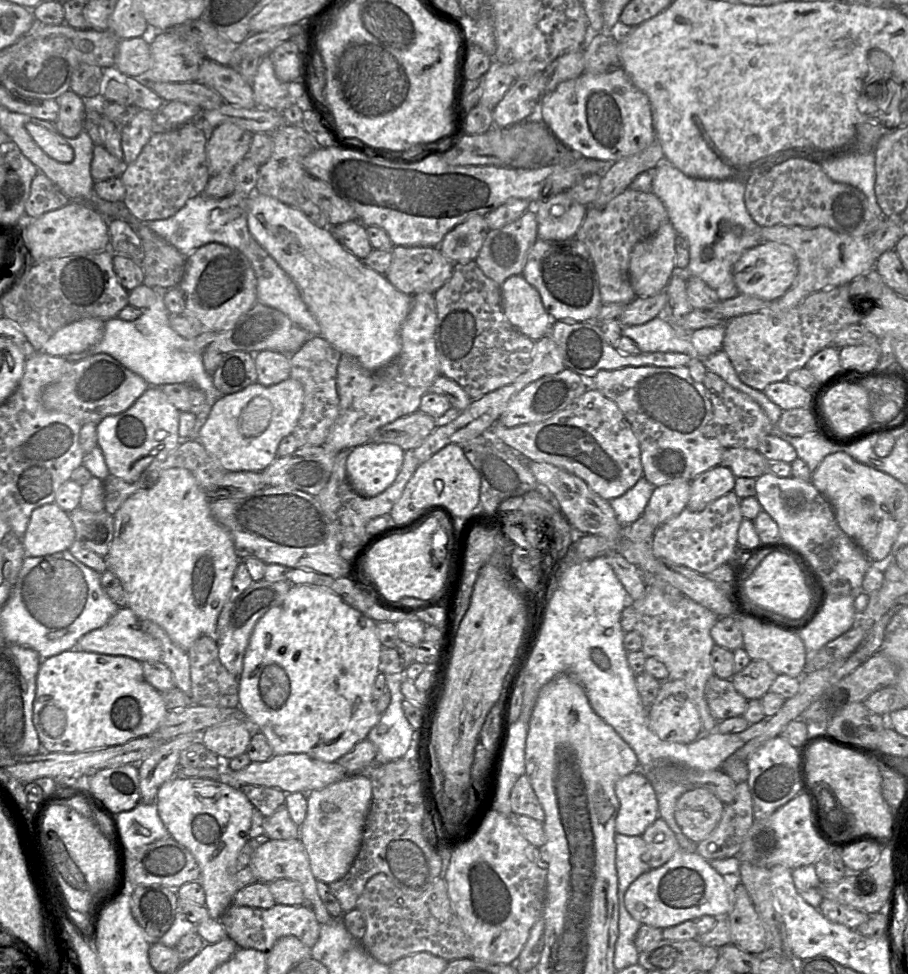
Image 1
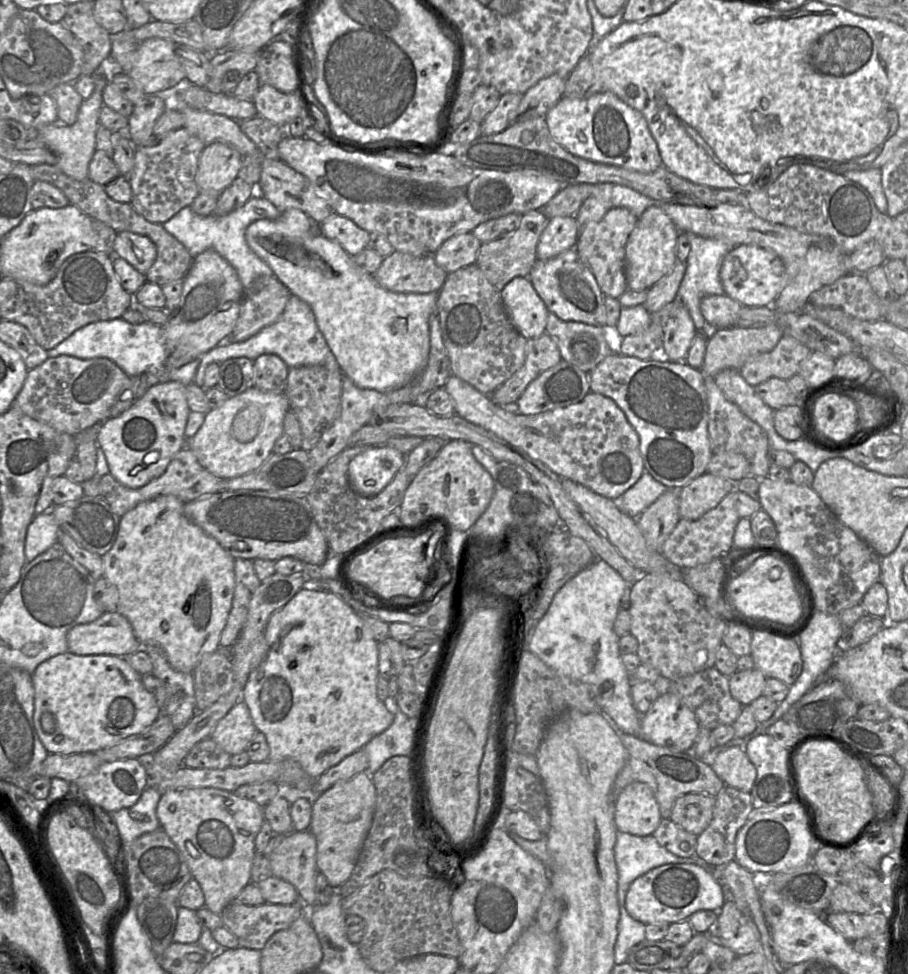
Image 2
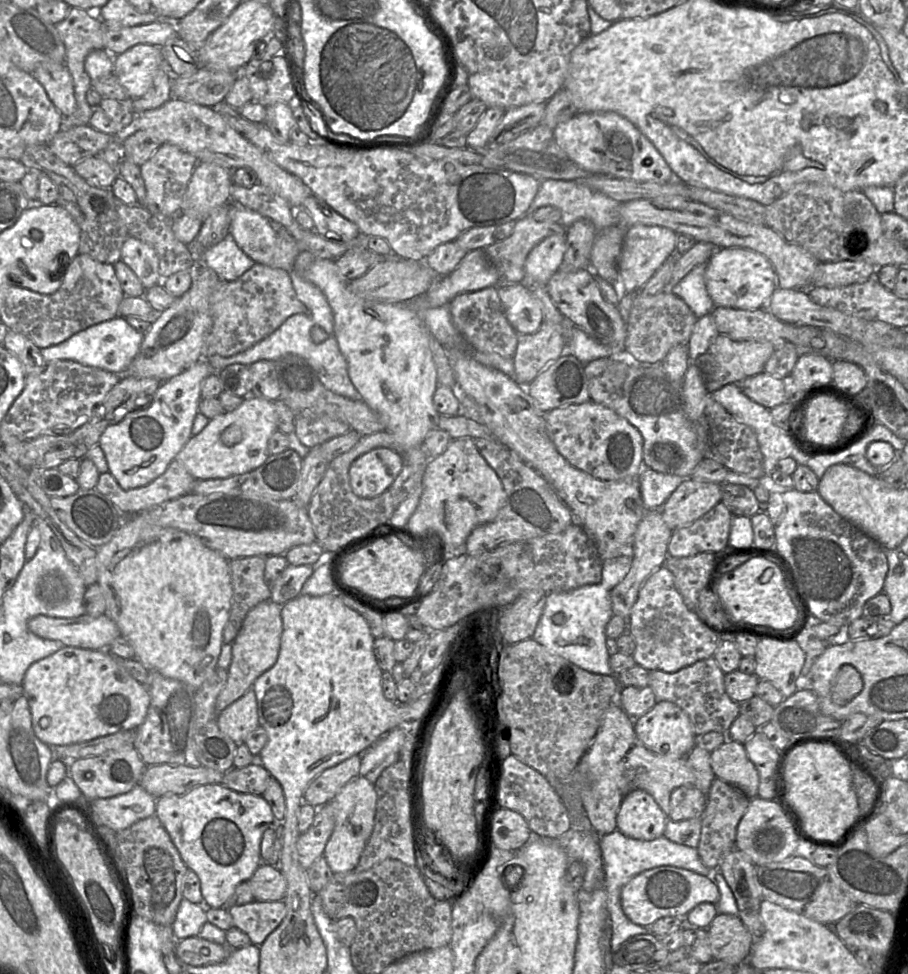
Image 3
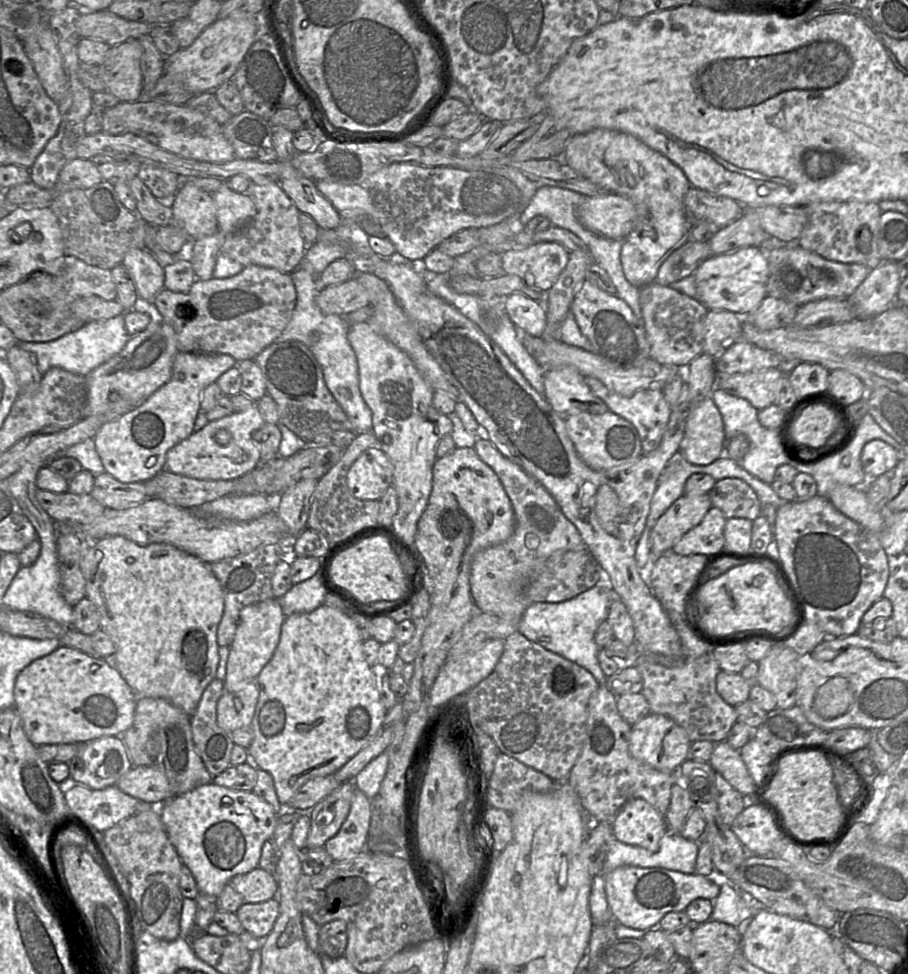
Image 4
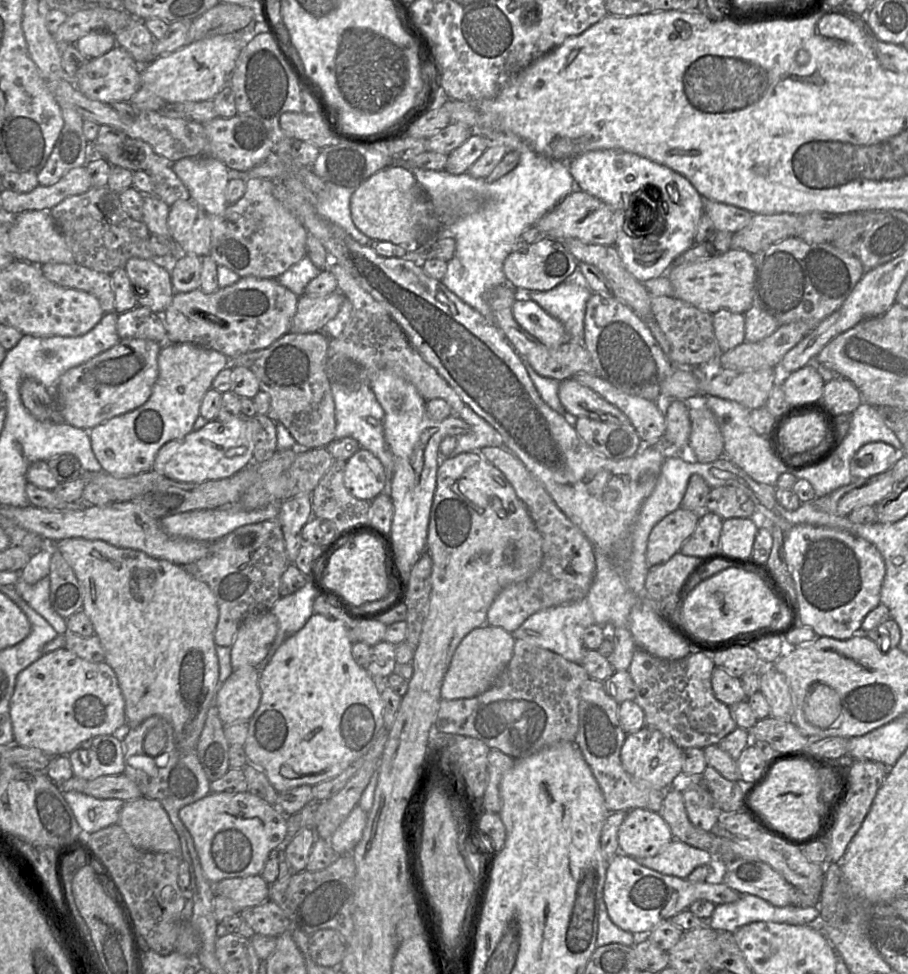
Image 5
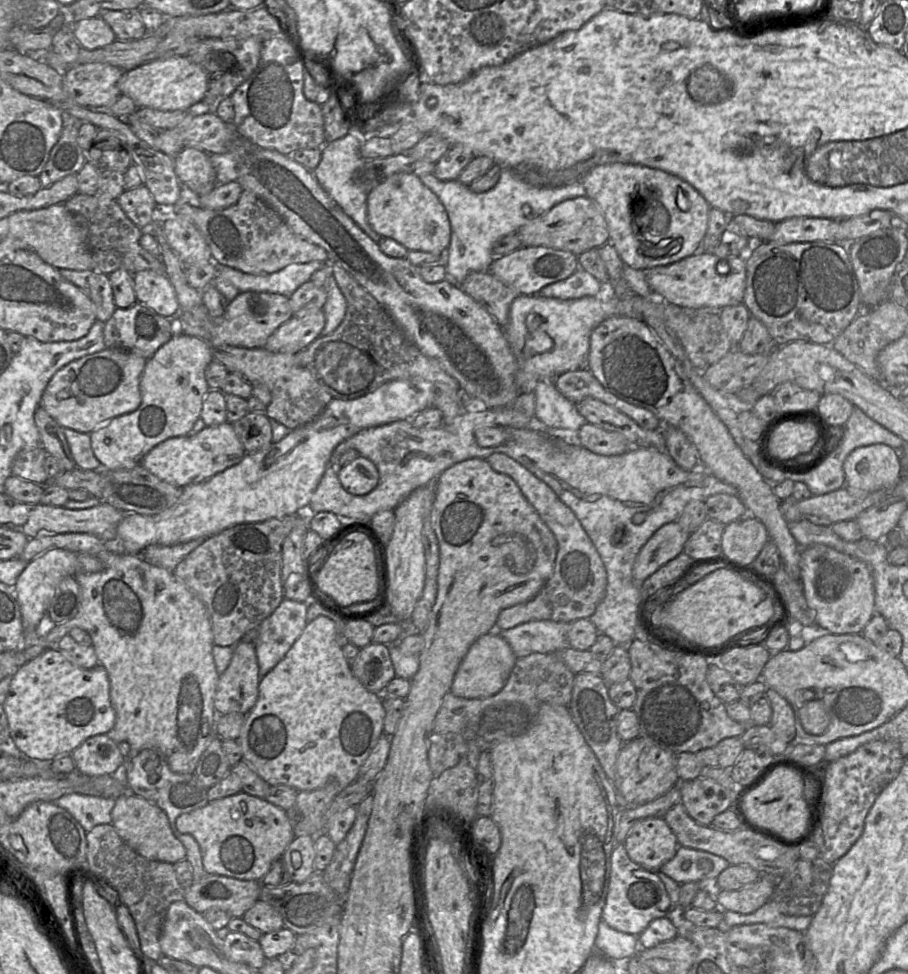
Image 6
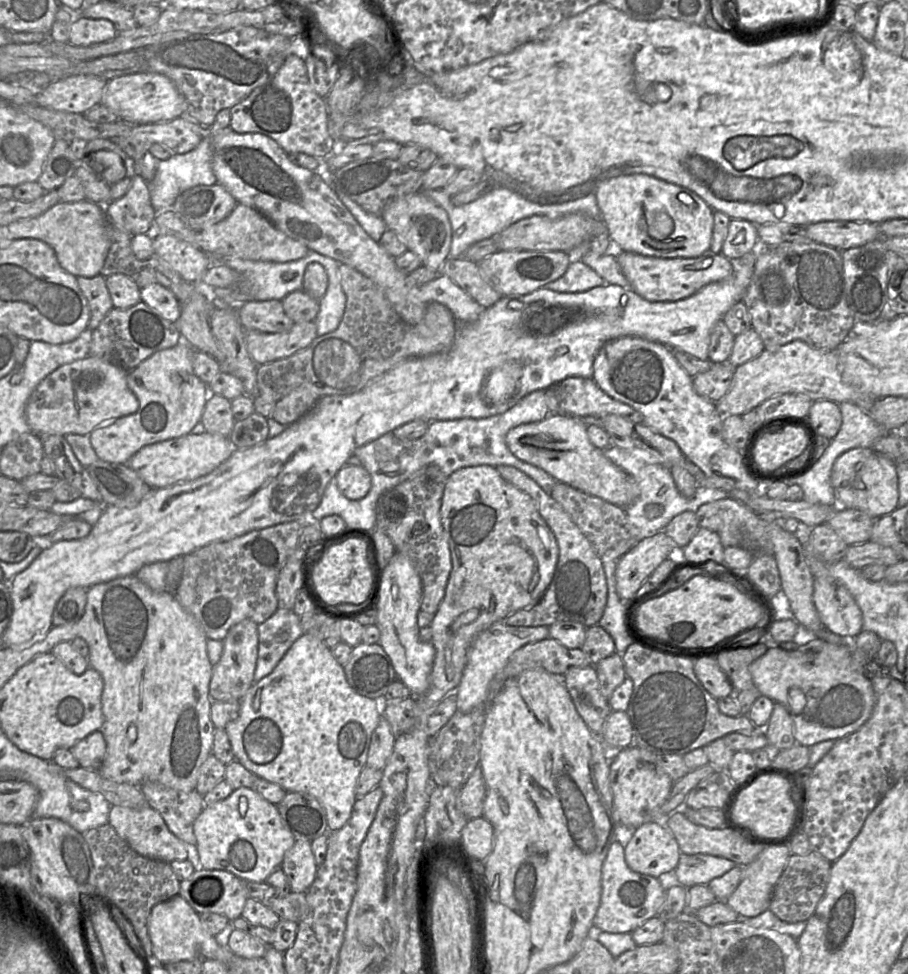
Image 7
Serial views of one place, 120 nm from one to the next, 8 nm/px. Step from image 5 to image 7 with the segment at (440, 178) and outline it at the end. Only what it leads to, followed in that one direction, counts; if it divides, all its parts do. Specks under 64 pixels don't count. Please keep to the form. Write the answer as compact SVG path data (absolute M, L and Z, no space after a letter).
M498 186L490 193L461 206L455 206L451 202L451 196L447 195L442 189L422 190L422 192L440 205L448 214L452 227L449 258L463 257L464 252L470 245L496 236L511 224L534 215L542 215L550 219L557 219L572 213L583 213L592 218L600 217L600 210L594 192L563 203L539 203L506 187Z

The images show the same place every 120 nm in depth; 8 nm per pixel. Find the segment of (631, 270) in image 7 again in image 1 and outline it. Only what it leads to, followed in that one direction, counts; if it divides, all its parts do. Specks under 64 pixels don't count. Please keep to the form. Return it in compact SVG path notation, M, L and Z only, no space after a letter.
M763 241L743 252L733 266L733 278L740 294L772 302L781 297L794 283L798 273L794 250L786 244Z

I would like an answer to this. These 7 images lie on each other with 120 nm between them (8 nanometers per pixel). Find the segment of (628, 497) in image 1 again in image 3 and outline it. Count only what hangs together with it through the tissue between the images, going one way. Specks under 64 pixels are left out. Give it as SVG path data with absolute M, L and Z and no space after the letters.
M642 467L638 482L643 505L647 510L661 509L669 496L685 478Z

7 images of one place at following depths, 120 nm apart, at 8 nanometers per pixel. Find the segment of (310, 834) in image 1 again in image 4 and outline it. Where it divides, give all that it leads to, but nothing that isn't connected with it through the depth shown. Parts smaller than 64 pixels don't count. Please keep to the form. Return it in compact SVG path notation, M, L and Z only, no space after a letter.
M355 788L347 818L338 833L328 839L324 846L334 861L345 860L365 849L371 811L371 800Z

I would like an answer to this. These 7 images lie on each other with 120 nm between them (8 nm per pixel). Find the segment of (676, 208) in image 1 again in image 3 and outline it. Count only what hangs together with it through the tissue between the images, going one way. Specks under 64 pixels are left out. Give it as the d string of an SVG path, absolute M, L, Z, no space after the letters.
M707 263L695 266L671 292L681 298L699 319L709 314L715 305L710 298L705 284Z

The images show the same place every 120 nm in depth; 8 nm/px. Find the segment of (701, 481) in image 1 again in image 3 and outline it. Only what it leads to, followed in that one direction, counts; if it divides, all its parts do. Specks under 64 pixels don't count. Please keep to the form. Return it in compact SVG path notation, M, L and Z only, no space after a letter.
M685 478L662 506L662 517L673 531L693 523L721 499L721 484Z

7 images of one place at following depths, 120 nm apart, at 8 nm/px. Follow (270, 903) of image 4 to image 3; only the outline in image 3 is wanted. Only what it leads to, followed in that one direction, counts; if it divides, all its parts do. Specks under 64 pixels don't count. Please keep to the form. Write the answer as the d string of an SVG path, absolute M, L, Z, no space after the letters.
M259 901L228 908L234 927L245 932L251 943L260 946L287 914L284 901Z

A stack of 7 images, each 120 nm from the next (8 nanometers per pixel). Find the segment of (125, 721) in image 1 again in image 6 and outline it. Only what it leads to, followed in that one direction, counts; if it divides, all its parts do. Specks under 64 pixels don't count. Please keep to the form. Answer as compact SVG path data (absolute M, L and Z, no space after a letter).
M56 647L45 650L22 665L11 679L4 711L15 745L28 758L41 761L71 755L87 738L113 728L116 715L109 691L108 674L102 665L84 669Z

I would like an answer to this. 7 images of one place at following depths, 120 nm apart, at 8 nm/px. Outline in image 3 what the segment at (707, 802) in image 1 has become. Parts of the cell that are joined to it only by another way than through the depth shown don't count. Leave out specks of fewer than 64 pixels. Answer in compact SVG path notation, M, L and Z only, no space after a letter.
M678 787L670 795L670 814L668 819L682 821L701 818L706 805L707 794L695 787Z

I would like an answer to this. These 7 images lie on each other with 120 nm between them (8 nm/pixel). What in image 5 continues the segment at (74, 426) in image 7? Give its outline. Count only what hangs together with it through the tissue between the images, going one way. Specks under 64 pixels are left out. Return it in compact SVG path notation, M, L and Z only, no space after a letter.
M120 339L110 349L67 370L54 387L56 403L64 422L91 428L142 406L150 397L158 377L158 355L162 345L147 339Z

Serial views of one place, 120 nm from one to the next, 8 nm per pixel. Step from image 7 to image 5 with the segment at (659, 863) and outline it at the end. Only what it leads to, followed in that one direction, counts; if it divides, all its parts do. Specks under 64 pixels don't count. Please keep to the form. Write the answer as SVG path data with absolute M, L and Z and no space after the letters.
M644 808L628 811L618 831L619 852L635 859L658 855L673 839L660 813Z

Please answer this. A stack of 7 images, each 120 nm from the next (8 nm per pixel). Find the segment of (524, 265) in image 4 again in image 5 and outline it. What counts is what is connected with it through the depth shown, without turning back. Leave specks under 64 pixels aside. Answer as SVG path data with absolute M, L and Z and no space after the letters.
M543 237L524 248L511 252L504 261L507 282L515 289L547 291L565 281L578 268L578 261L563 242Z

